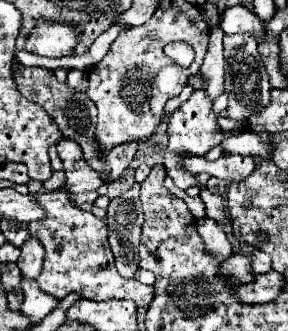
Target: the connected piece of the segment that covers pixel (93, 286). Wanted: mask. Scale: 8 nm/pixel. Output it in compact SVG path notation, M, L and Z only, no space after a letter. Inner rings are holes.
M63 190L37 194L39 204L45 208L47 218L43 222L29 222L29 232L39 238L45 246L45 262L43 270L37 278L39 288L53 296L55 300L63 300L67 294L75 292L83 300L103 302L111 299L132 300L140 306L148 306L153 300L154 288L136 279L125 280L115 270L115 260L107 242L107 226L105 220L95 218L91 212L83 212L71 204L69 194Z

